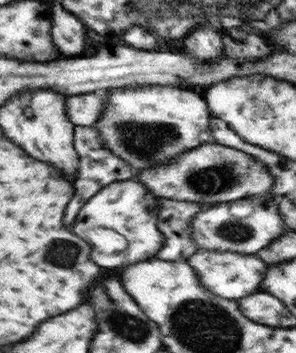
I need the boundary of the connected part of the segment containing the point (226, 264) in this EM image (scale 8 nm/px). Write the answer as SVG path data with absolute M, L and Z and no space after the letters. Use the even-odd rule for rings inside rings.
M206 250L200 254L194 254L188 259L188 264L191 264L198 273L201 284L213 292L216 296L227 298L230 300L240 300L244 296L250 296L254 292L260 290L260 282L266 276L269 264L262 262L260 258L254 256L246 256L246 254L236 254L231 250L220 252L218 250Z

